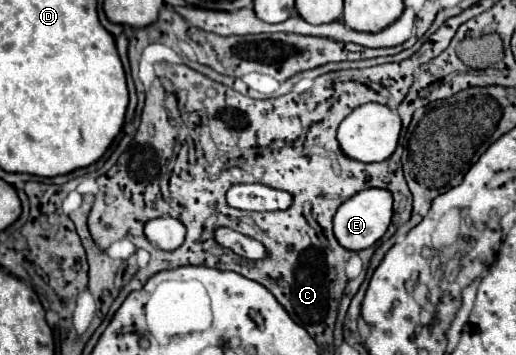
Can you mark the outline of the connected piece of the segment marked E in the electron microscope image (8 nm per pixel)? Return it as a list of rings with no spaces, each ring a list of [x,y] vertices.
[[[371,187],[365,191],[359,191],[357,195],[353,195],[351,199],[347,199],[335,213],[333,217],[333,233],[337,237],[337,241],[351,251],[361,251],[371,247],[373,243],[377,243],[387,227],[391,225],[393,219],[393,199],[389,191],[383,191],[379,187]]]

